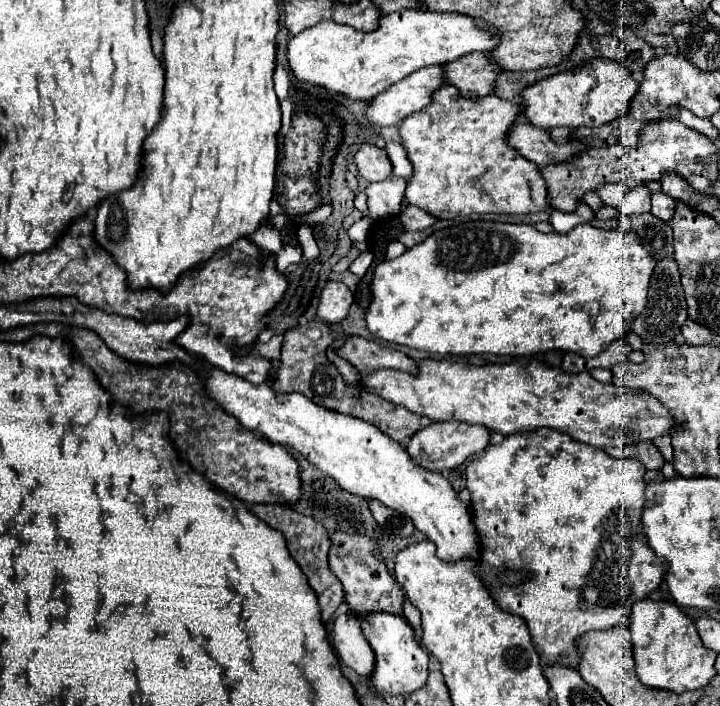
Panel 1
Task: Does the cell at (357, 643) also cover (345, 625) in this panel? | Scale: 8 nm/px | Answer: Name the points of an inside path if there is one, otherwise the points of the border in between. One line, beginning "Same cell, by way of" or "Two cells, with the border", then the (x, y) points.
Same cell, by way of (348, 634)

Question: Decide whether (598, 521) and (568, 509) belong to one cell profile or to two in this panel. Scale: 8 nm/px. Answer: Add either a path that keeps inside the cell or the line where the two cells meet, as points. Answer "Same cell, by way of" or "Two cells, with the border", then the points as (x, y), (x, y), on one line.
Same cell, by way of (583, 513)

